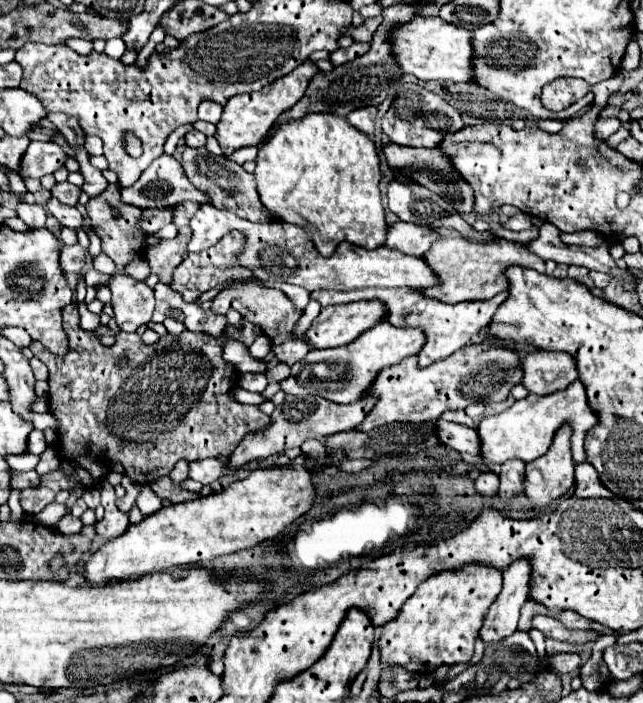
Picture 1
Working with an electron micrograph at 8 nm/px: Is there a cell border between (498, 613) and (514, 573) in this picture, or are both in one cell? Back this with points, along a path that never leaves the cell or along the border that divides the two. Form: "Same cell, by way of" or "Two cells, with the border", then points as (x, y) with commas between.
Same cell, by way of (504, 601)

